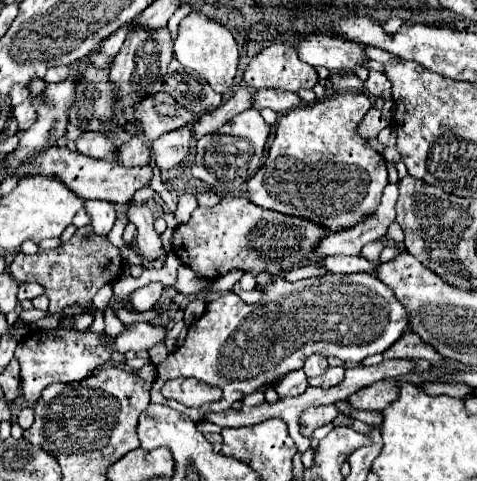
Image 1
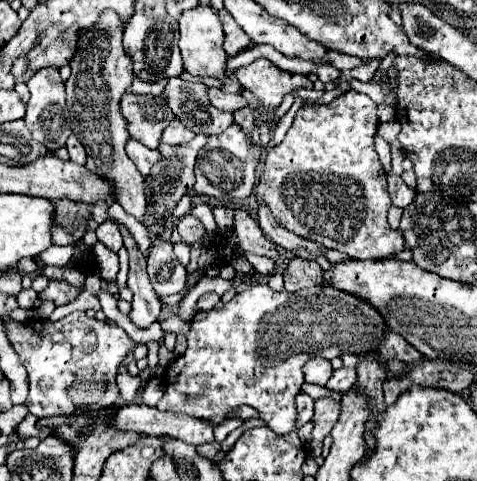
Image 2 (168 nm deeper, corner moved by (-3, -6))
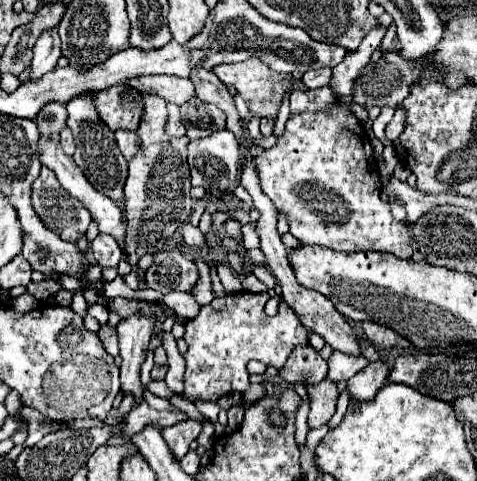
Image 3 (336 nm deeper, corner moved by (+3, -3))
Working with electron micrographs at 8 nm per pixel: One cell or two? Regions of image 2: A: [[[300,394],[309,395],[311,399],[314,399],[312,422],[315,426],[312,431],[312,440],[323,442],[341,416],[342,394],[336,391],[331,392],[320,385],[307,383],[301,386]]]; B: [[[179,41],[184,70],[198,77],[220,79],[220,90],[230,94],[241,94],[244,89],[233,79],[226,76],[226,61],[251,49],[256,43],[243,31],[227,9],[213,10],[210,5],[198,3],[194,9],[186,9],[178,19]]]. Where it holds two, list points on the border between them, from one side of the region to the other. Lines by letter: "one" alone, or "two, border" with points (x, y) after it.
A: two, border (314, 400), (326, 397), (334, 399), (339, 403)
B: two, border (217, 11), (223, 34), (222, 47), (227, 58)

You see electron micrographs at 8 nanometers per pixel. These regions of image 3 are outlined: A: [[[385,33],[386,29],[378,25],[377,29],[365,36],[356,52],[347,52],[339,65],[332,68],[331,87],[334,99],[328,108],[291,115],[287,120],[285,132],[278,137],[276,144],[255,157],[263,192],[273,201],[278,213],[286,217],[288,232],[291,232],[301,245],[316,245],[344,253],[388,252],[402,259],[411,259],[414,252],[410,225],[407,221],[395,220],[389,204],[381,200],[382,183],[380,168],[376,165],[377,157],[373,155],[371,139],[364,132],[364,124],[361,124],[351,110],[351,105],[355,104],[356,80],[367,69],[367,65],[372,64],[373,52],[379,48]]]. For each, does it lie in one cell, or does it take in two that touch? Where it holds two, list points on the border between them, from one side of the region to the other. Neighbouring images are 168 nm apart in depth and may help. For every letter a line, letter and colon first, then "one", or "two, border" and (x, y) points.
A: one

